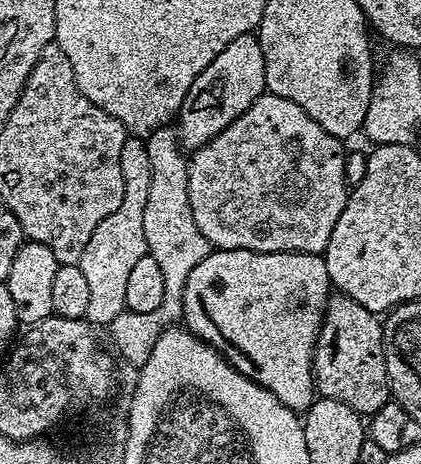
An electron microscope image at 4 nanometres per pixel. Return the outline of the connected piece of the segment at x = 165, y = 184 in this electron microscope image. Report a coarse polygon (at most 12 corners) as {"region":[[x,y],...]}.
{"region":[[168,127],[148,134],[147,252],[166,295],[125,311],[112,341],[144,365],[183,318],[186,279],[214,246],[194,223],[189,158]]}

